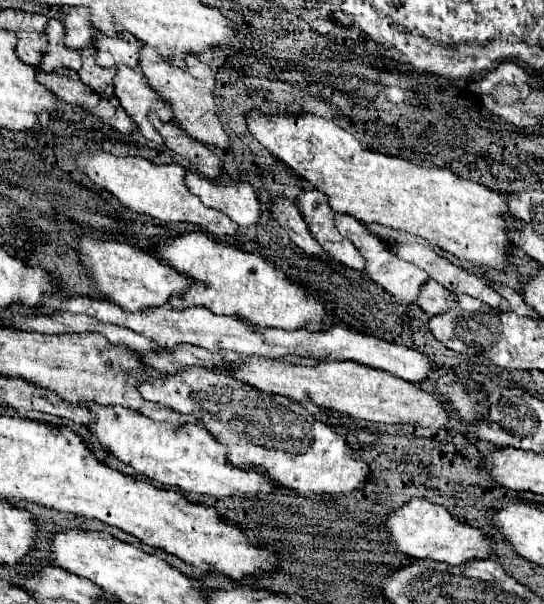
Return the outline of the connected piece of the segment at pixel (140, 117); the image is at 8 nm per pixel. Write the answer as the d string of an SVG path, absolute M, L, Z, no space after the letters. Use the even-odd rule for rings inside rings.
M118 66L118 74L114 78L114 94L118 96L122 108L138 124L138 130L146 136L146 140L154 142L156 146L164 146L164 138L154 130L148 112L164 110L164 120L172 120L174 112L172 106L162 100L160 94L146 82L146 78L136 70Z

